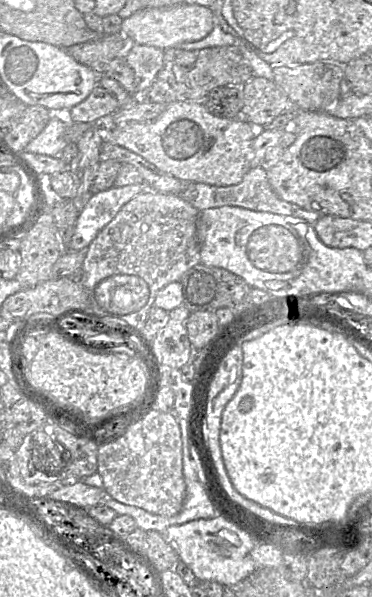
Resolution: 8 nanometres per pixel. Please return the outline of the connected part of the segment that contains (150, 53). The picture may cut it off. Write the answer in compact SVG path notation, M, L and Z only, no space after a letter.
M129 44L125 61L135 77L134 99L141 99L160 72L164 61L164 50L142 44Z

